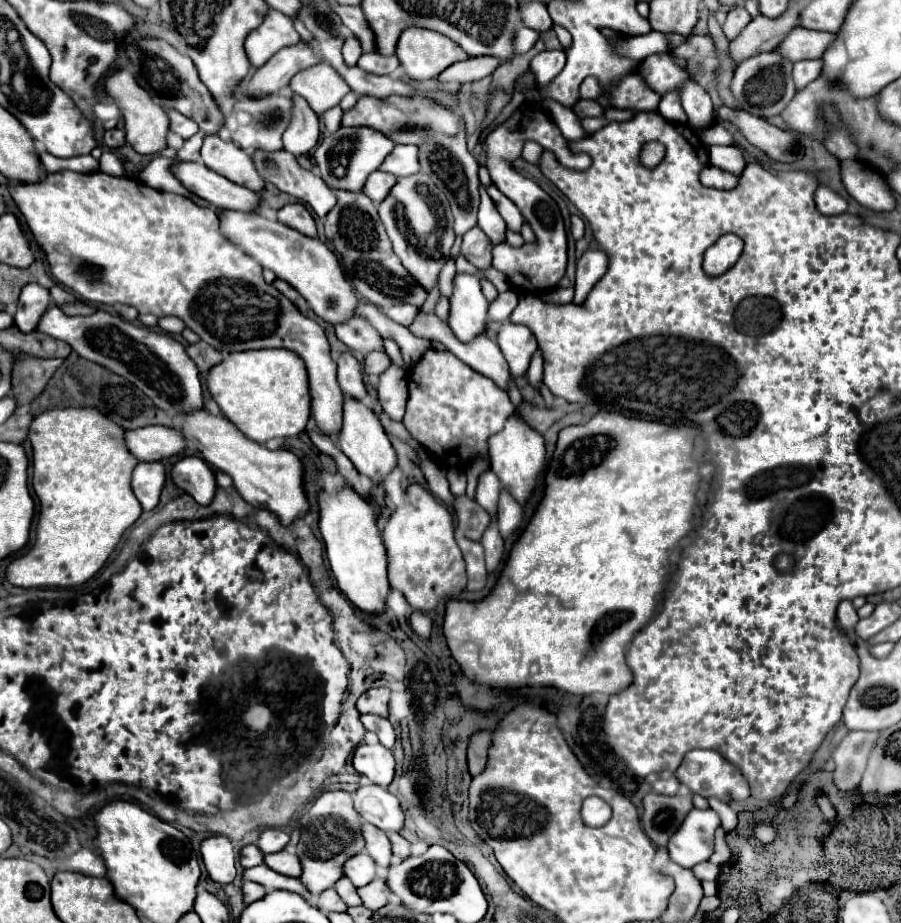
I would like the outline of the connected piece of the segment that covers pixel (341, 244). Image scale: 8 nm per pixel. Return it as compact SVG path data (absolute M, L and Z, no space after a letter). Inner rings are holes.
M333 190L337 204L325 218L325 236L333 242L337 254L343 260L345 274L353 282L355 290L379 308L389 308L395 304L413 304L421 308L427 300L427 290L407 274L399 258L391 248L391 240L385 234L383 222L377 208L365 194L351 194L349 190Z

